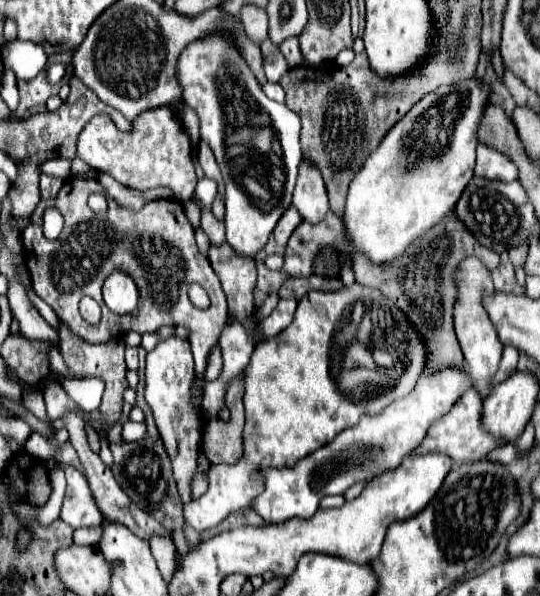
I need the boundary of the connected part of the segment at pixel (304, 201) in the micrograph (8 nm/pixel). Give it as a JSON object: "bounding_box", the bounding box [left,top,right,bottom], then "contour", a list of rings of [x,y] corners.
{"bounding_box":[293,160,329,224],"contour":[[[301,160],[299,178],[293,192],[293,206],[299,210],[303,220],[311,224],[321,222],[325,218],[325,212],[329,210],[325,180],[321,176],[321,170],[309,160]]]}

